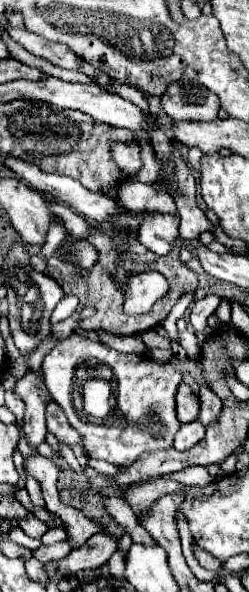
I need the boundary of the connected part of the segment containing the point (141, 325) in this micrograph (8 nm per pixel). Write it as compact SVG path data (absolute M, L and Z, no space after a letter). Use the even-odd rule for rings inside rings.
M118 203L116 223L102 223L102 225L90 227L88 237L82 237L82 239L90 241L90 245L94 245L98 249L98 265L94 265L94 269L90 269L86 273L82 273L82 269L74 269L74 265L70 265L70 261L58 263L54 259L54 255L48 259L46 275L54 277L66 295L74 295L80 299L82 305L90 305L96 309L92 319L84 321L84 329L104 329L112 335L144 333L148 329L154 329L156 325L160 325L166 319L166 315L170 313L170 309L174 307L174 303L180 299L182 293L196 291L196 287L198 287L196 273L192 273L186 265L182 265L182 261L178 257L178 251L180 251L178 245L174 245L174 249L164 257L142 247L142 243L138 241L138 223L142 223L144 213L150 215L150 211L130 211ZM140 271L160 271L168 279L170 291L166 297L162 297L162 301L158 301L154 305L154 309L150 309L150 313L144 313L144 315L122 313L122 301L126 297L122 297L122 289L114 287L114 277L118 277L118 281L126 281L126 277L130 273L140 273Z

